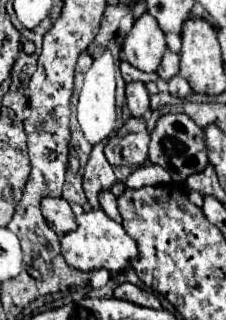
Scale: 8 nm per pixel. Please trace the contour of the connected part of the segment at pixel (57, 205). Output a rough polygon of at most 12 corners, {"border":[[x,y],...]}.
{"border":[[45,198],[41,210],[57,236],[77,228],[67,200]]}

